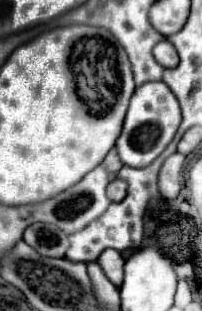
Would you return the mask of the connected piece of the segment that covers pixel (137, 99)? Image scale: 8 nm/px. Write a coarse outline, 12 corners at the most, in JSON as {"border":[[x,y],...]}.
{"border":[[163,82],[135,90],[117,138],[125,166],[149,166],[173,140],[179,102]]}

